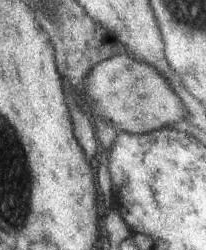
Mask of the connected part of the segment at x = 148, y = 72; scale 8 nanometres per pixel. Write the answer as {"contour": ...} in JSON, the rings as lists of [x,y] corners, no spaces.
{"contour":[[[125,50],[97,64],[94,76],[90,78],[90,96],[98,112],[122,132],[146,134],[188,118],[188,110],[174,84],[160,74],[156,66],[140,62]]]}

